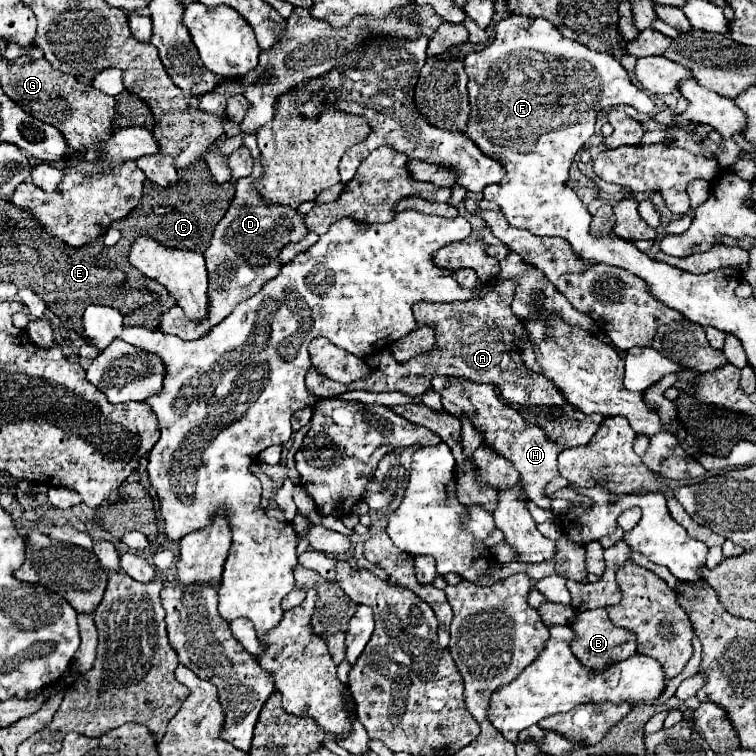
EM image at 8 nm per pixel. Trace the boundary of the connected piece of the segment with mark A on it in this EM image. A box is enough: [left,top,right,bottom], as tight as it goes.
[306,280,564,408]

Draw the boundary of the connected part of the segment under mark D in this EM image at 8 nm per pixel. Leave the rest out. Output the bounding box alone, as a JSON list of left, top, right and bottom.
[160,132,308,340]

